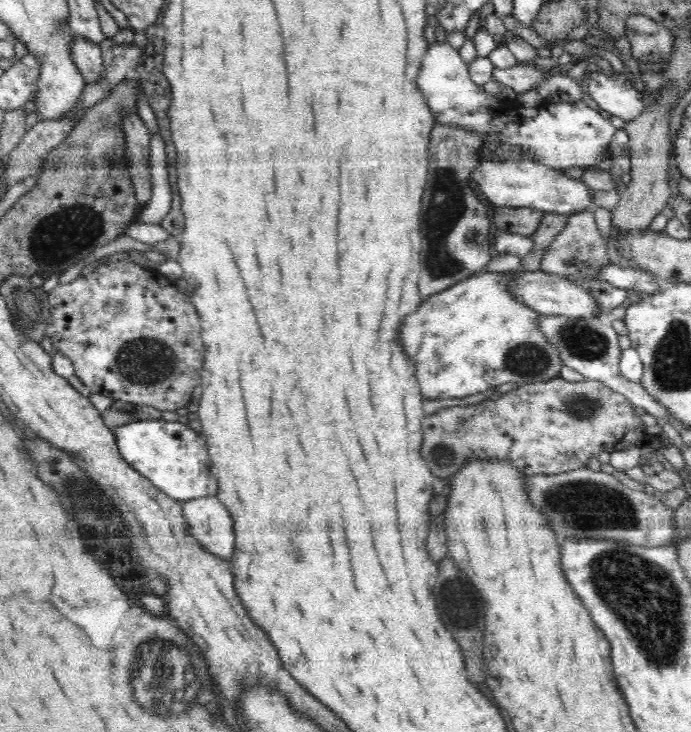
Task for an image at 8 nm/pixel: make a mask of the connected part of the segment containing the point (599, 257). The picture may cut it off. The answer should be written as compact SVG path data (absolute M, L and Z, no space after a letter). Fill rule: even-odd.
M594 210L580 211L578 214L568 215L566 226L556 235L552 244L545 250L544 258L540 261L542 271L566 277L566 279L584 284L588 279L601 280L599 270L610 263L606 257L606 241L594 221ZM572 244L578 244L578 250ZM576 250L576 251L574 251Z

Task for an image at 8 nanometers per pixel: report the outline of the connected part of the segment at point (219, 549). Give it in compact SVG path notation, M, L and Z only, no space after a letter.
M214 495L181 503L183 516L190 524L190 535L208 552L230 560L236 540L234 519L228 509Z

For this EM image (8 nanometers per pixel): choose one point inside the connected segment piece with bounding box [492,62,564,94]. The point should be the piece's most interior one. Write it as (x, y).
(522, 78)

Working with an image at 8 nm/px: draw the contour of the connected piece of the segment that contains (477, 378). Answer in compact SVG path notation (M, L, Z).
M484 270L428 297L416 313L404 320L403 348L416 364L416 378L424 400L462 398L505 382L525 385L558 377L563 358L558 347L543 334L541 314L519 300L512 300L506 292L506 282L508 274Z

